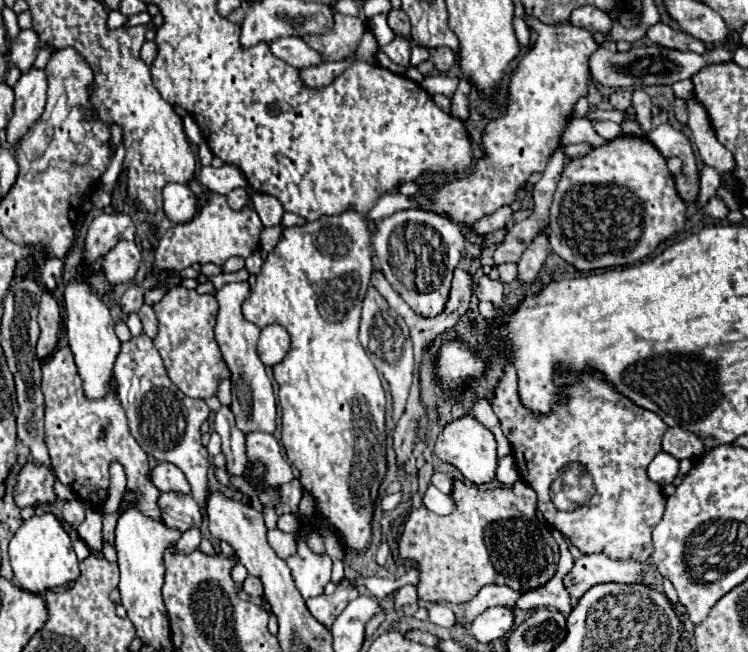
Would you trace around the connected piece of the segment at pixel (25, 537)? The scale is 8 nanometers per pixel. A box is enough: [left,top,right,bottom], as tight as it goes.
[9,513,79,593]

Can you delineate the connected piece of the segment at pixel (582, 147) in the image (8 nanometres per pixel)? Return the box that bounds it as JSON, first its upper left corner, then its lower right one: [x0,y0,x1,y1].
[563,143,593,159]

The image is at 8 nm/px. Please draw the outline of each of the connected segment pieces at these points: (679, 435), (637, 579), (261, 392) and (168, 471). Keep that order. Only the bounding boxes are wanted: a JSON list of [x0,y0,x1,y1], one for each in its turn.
[[663,427,705,461],[565,555,643,603],[215,281,277,433],[151,463,191,493]]

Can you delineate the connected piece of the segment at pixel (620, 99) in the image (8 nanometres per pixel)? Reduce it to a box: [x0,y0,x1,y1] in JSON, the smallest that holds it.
[609,91,631,111]

